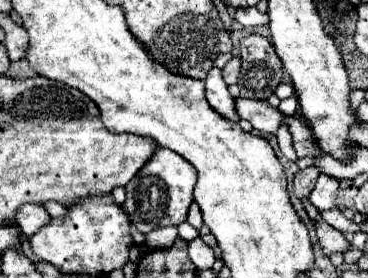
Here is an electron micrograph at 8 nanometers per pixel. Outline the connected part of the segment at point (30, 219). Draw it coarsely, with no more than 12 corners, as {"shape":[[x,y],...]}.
{"shape":[[42,205],[16,211],[16,225],[26,237],[34,235],[50,215]]}

